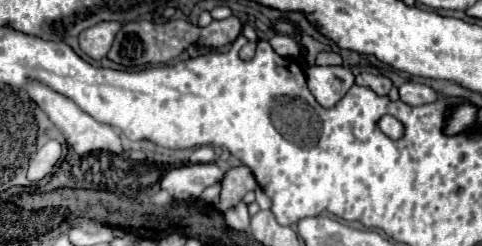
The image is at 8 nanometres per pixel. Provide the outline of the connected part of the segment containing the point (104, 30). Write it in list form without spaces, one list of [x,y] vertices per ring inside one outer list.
[[[101,21],[91,29],[79,33],[79,47],[93,59],[103,59],[117,35],[121,25],[117,21]]]

